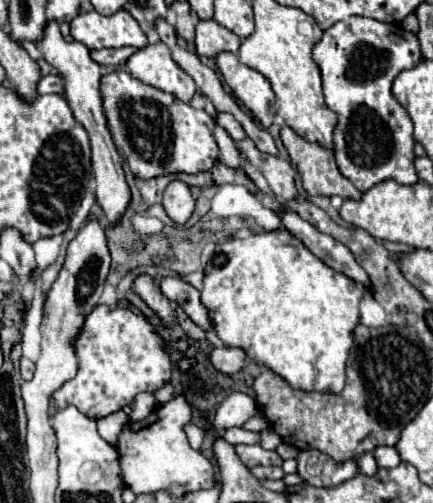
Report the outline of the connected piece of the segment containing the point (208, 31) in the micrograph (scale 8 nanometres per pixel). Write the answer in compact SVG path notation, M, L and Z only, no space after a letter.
M215 19L209 21L199 21L197 23L197 31L195 31L195 47L199 55L205 57L215 57L221 51L231 51L237 53L241 41L239 37L225 29L223 25L219 25Z

